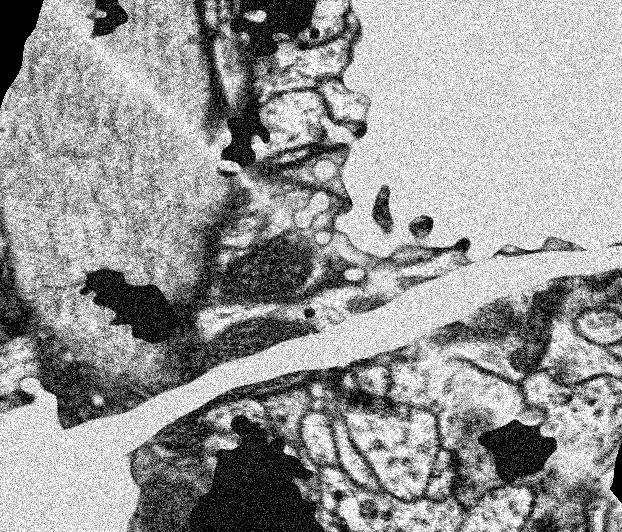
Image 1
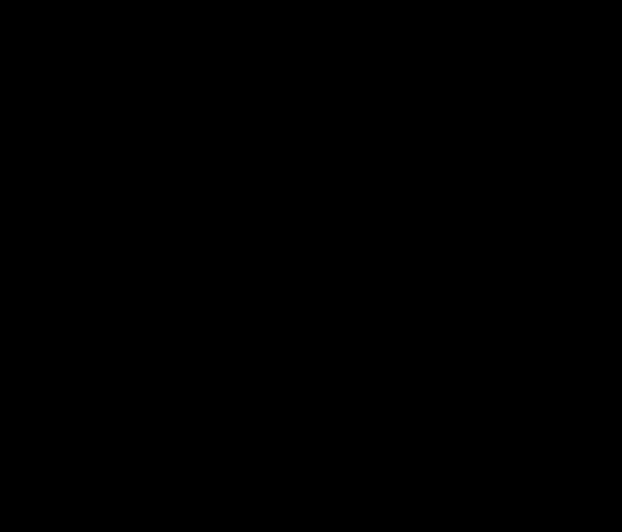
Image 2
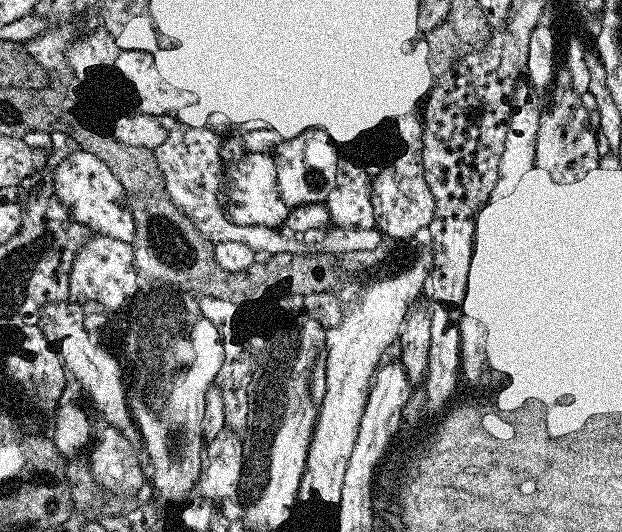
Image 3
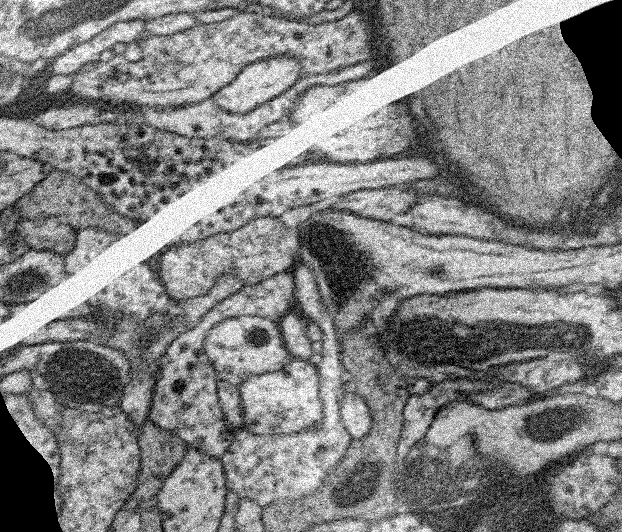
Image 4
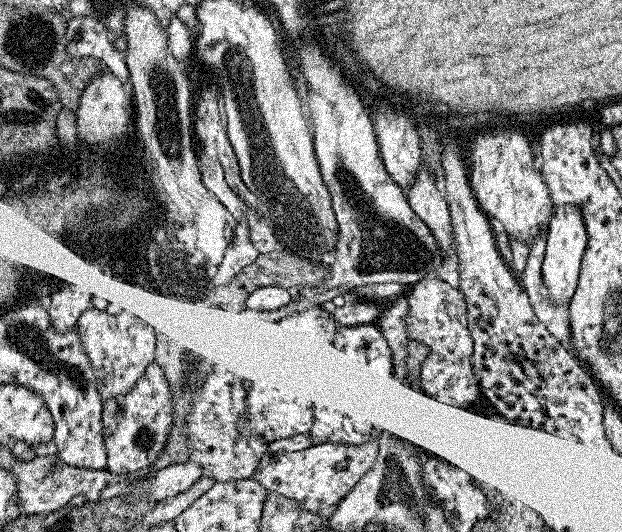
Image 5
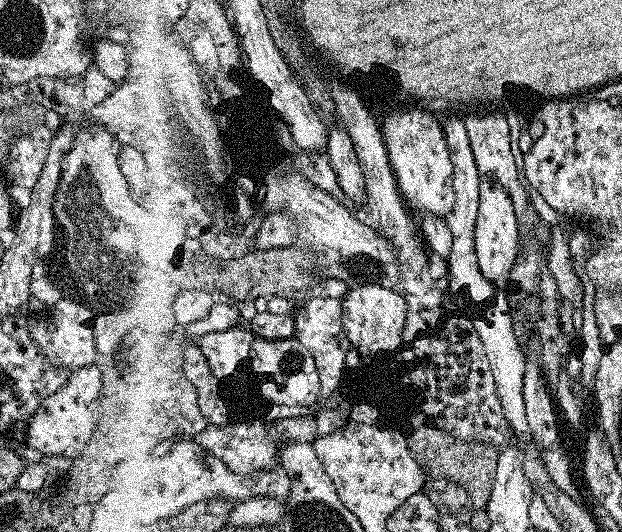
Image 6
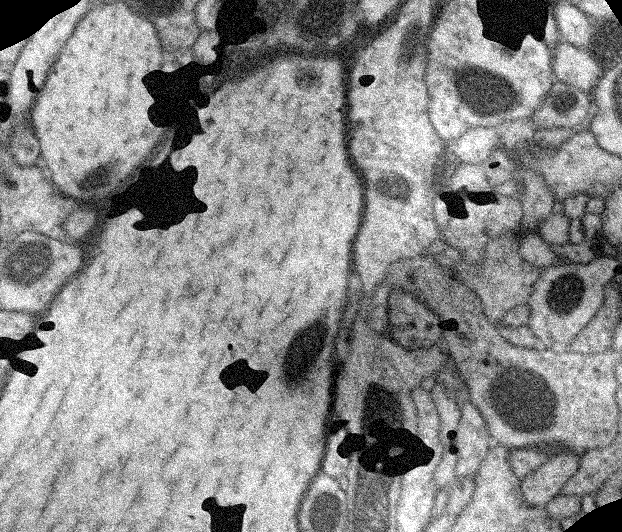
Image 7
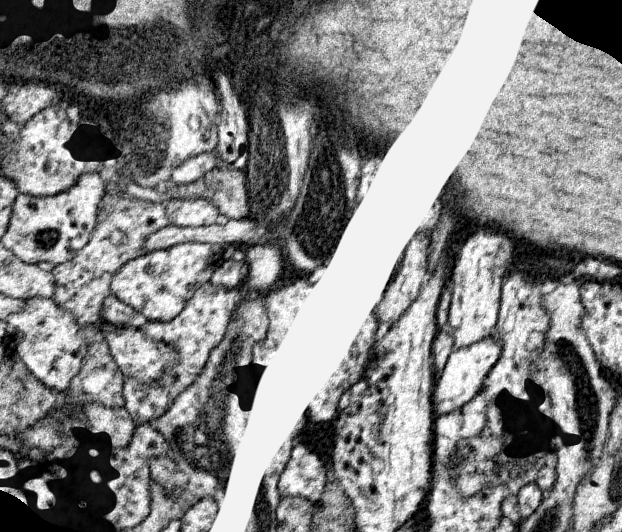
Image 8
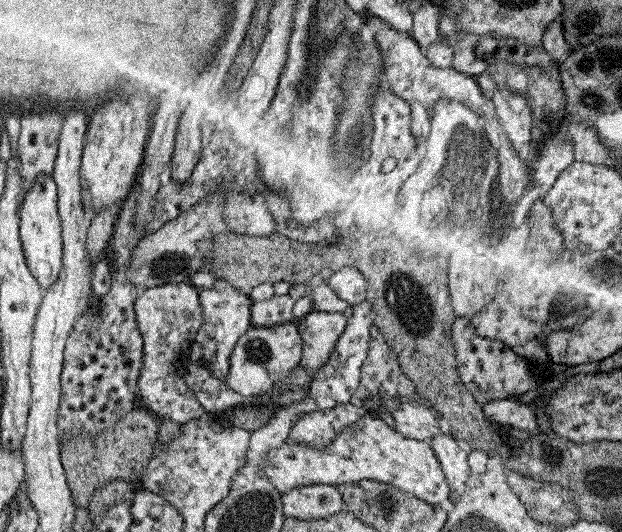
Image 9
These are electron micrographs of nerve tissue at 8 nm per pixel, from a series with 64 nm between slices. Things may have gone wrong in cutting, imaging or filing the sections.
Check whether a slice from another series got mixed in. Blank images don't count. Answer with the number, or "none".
7

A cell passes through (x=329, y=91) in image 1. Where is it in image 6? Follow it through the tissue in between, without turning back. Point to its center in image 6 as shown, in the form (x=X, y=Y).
(x=496, y=231)

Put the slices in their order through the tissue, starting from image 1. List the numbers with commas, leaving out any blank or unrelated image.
1, 8, 5, 4, 3, 6, 9

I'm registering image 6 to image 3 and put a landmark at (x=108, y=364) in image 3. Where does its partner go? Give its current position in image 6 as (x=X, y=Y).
(x=41, y=248)

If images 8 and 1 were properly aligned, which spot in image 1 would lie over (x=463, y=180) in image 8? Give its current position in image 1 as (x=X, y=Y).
(x=190, y=208)

